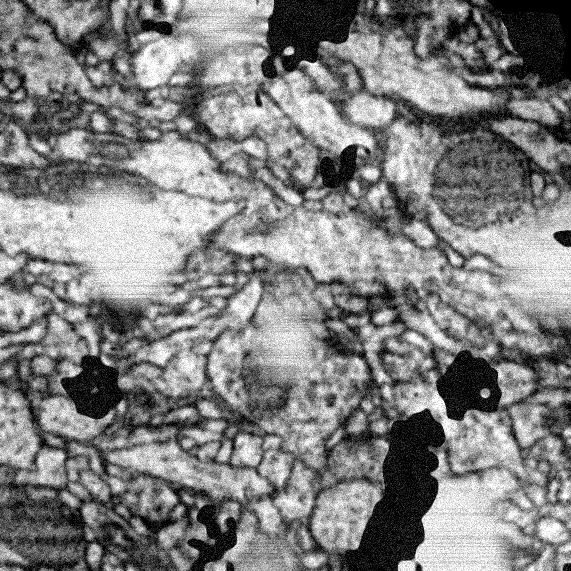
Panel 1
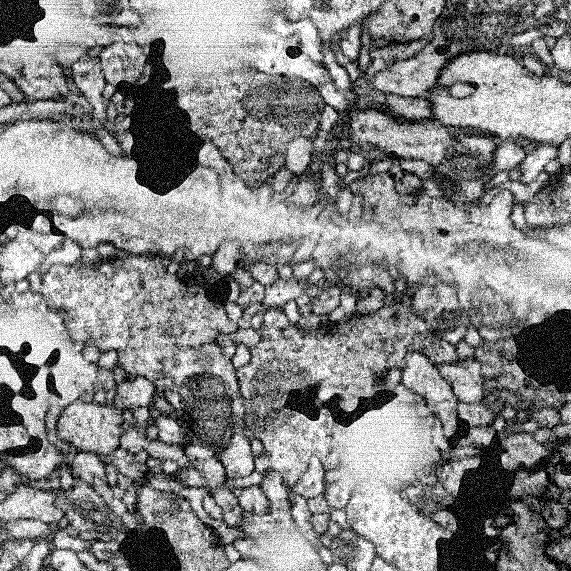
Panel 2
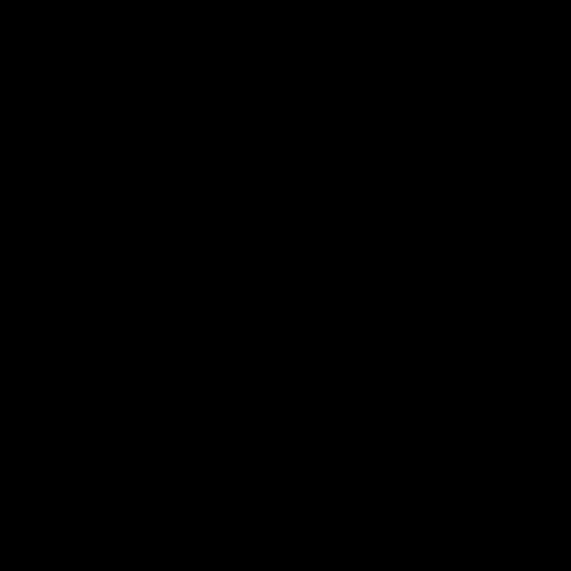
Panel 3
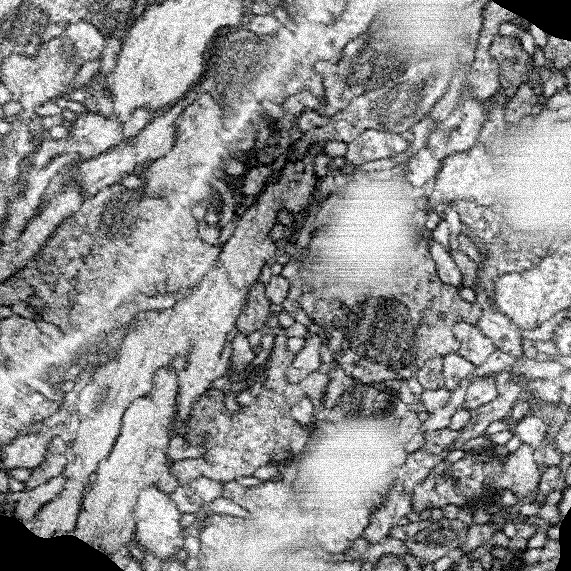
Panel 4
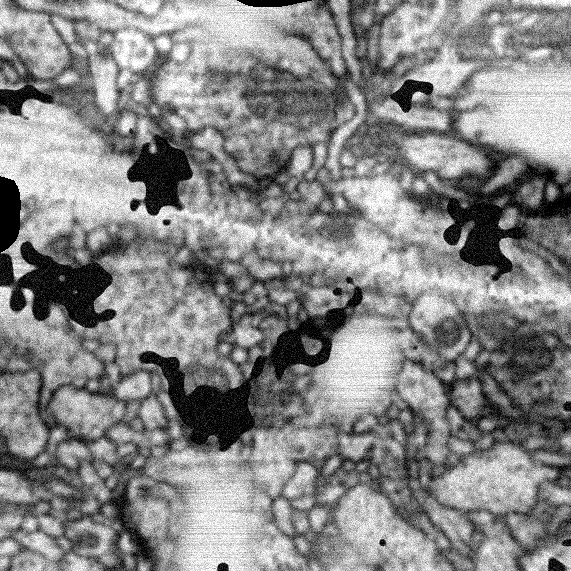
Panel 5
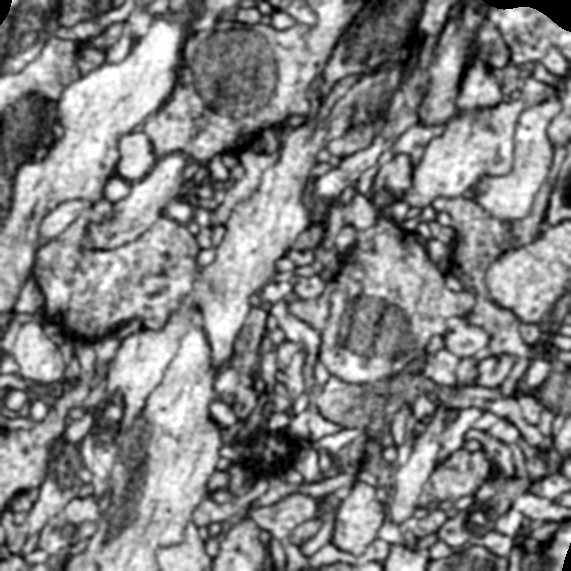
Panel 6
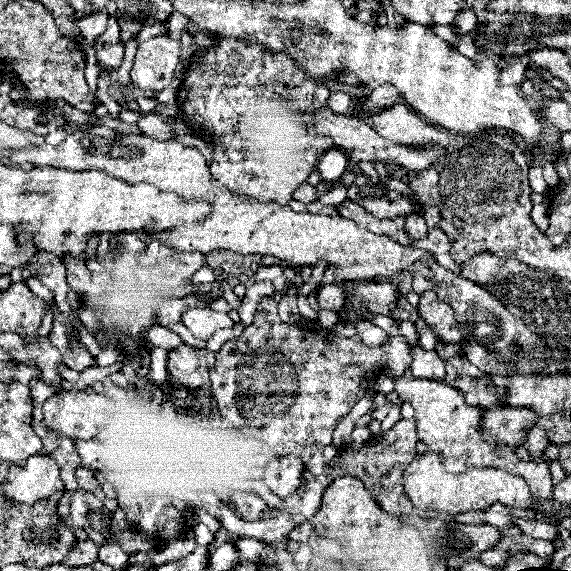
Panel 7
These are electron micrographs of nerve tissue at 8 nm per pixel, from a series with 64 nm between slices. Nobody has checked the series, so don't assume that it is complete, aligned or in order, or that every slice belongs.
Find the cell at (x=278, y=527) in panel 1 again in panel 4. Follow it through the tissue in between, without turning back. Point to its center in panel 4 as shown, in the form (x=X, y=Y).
(x=482, y=391)

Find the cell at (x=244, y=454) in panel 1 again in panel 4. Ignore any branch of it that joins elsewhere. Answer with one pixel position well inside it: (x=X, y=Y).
(x=455, y=368)

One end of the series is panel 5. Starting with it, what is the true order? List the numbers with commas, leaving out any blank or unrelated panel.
5, 2, 4, 7, 6, 1

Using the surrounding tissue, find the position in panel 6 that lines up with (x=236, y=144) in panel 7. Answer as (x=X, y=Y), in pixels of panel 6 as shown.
(x=136, y=298)

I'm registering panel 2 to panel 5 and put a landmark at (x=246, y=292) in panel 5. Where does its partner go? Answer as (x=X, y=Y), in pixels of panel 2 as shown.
(x=244, y=295)

